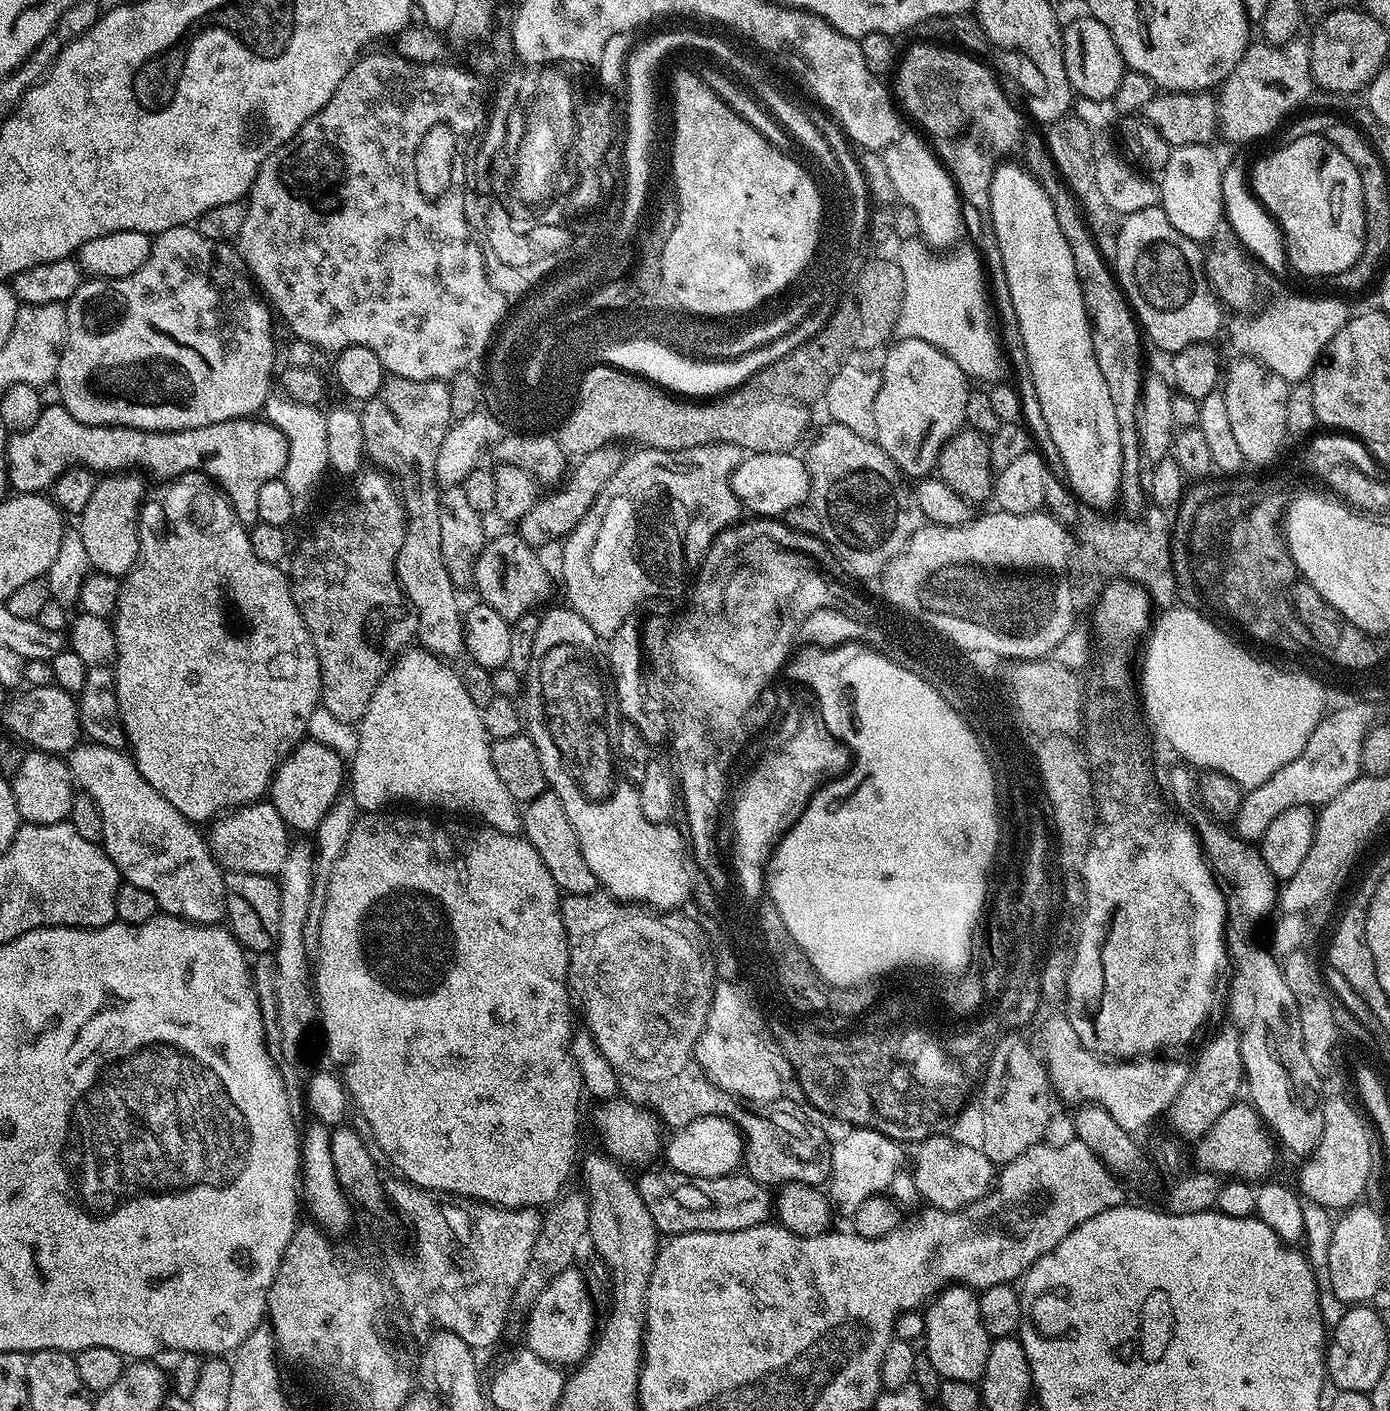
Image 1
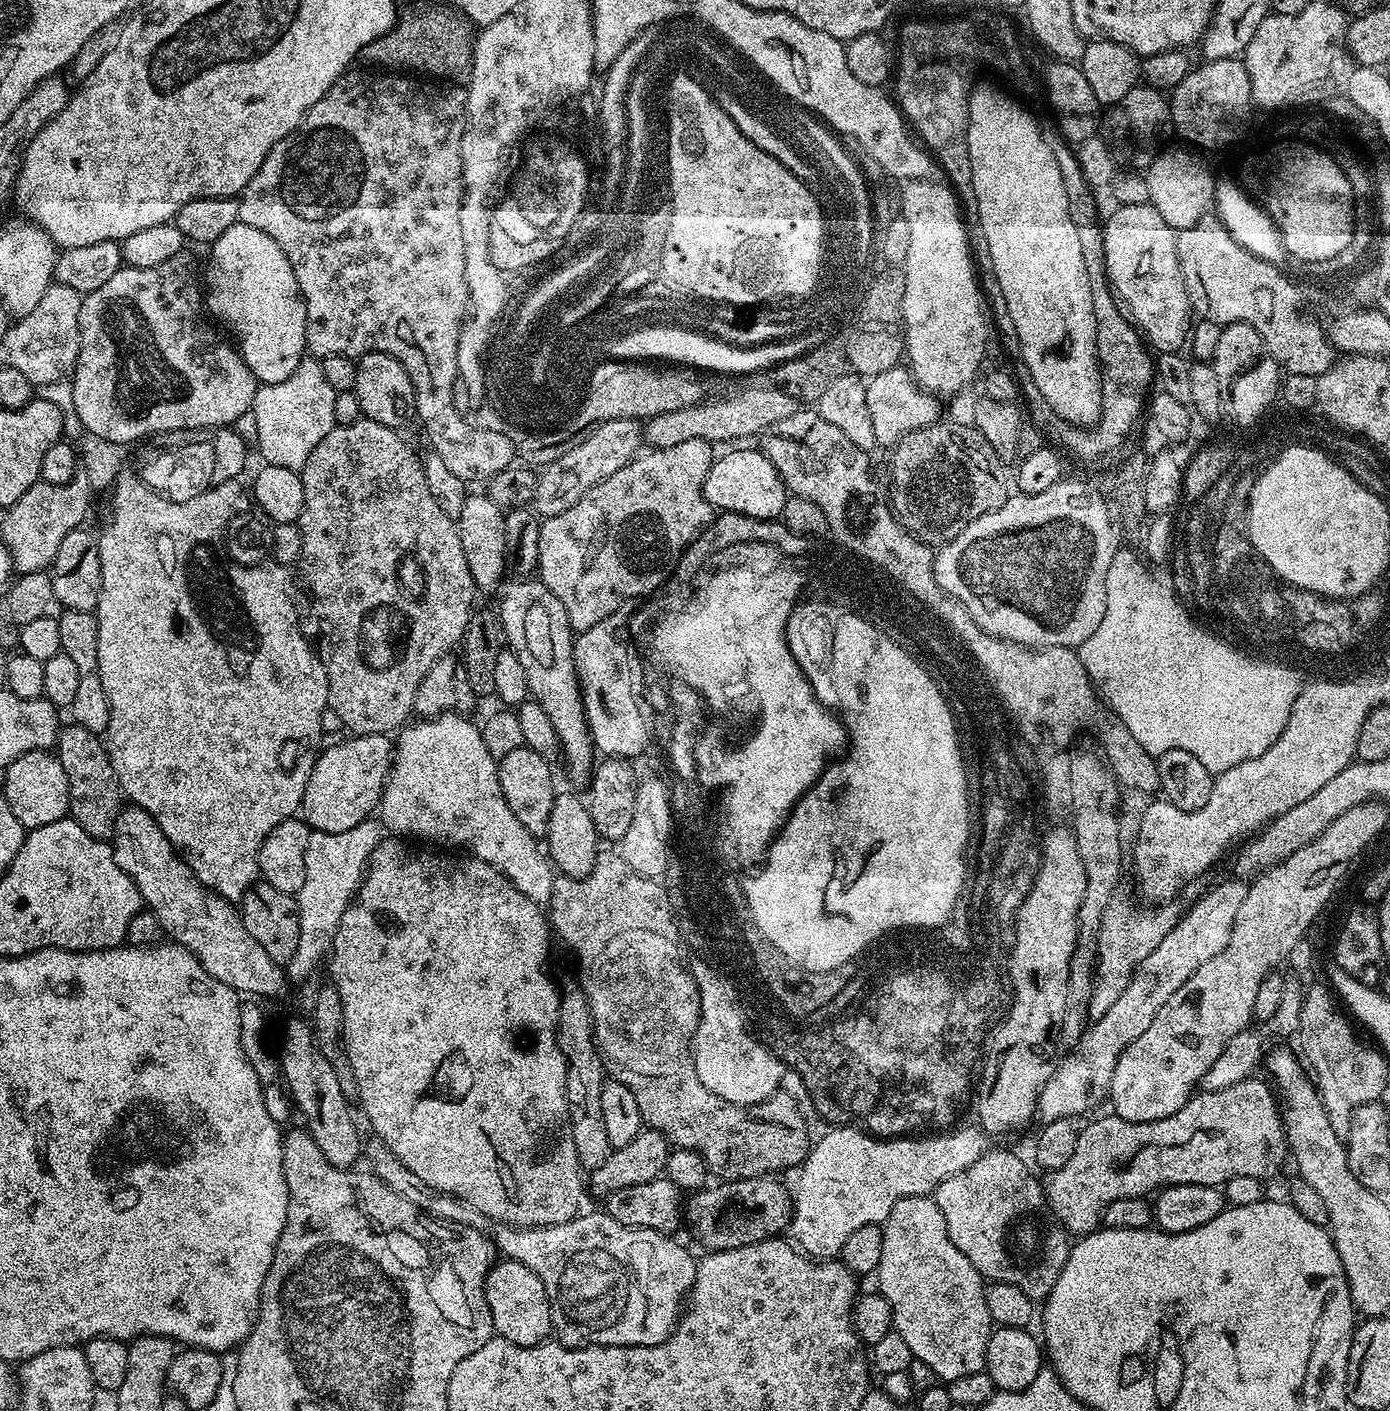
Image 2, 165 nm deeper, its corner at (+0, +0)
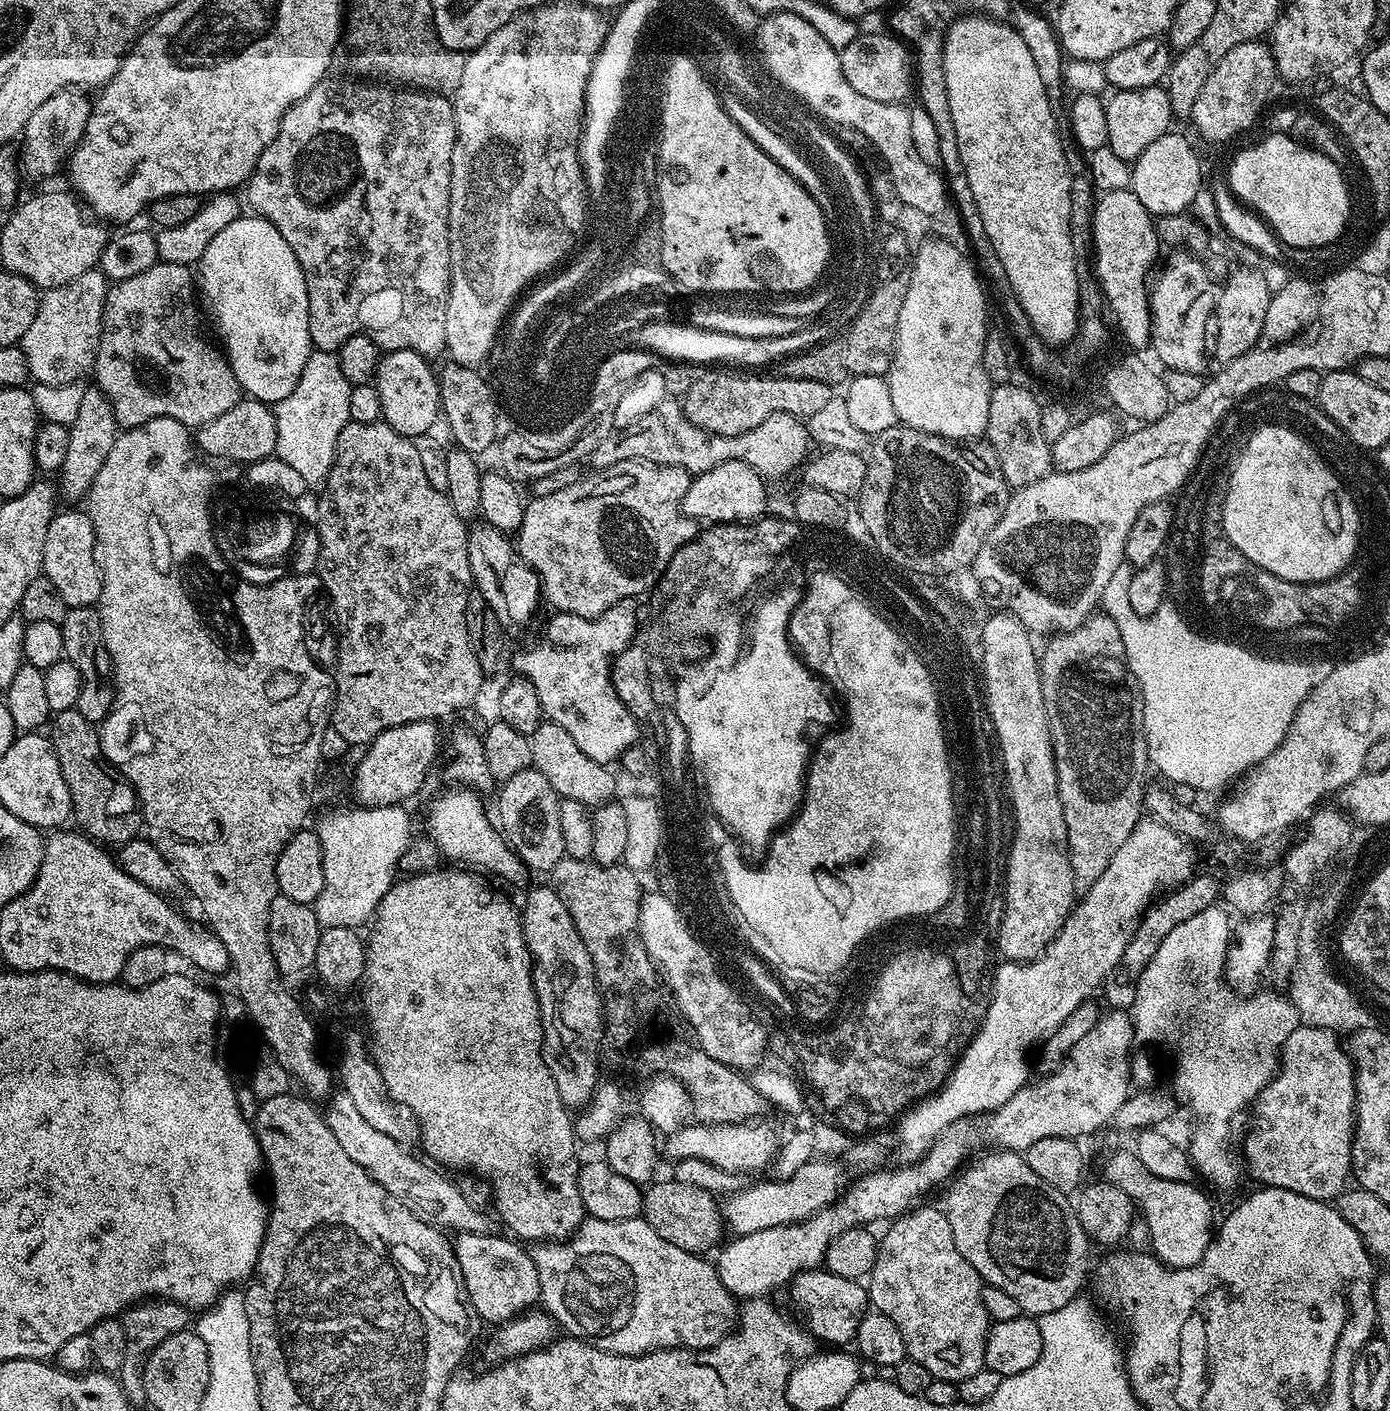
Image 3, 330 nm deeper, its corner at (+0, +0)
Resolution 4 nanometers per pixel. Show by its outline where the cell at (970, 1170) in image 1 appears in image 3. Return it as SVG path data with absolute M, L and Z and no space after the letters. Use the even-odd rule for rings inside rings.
M992 1150L987 1154L981 1155L978 1159L980 1158L981 1160L976 1161L970 1168L965 1167L951 1181L950 1186L952 1186L952 1189L949 1190L944 1204L942 1203L944 1216L950 1222L950 1230L954 1230L954 1246L958 1246L958 1250L962 1250L962 1258L966 1258L966 1262L970 1262L970 1266L974 1266L974 1270L980 1275L980 1279L984 1284L998 1286L998 1290L1006 1290L1006 1294L1010 1294L1010 1298L1016 1299L1021 1313L1033 1318L1039 1318L1050 1314L1054 1310L1062 1310L1062 1306L1066 1306L1066 1302L1075 1300L1081 1295L1080 1287L1083 1286L1084 1275L1088 1272L1090 1241L1078 1222L1073 1201L1054 1186L1042 1182L1042 1178L1038 1178L1038 1174L1034 1174L1034 1170L1030 1170L1030 1166L1019 1152Z

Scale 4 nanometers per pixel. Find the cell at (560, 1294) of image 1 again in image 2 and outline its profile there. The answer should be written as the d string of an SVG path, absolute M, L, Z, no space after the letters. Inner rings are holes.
M504 1258L493 1264L488 1270L484 1293L492 1315L492 1331L499 1339L509 1340L518 1346L534 1346L545 1343L553 1335L552 1307L548 1301L546 1290L542 1286L538 1274L534 1274L534 1270L530 1270L522 1262Z

